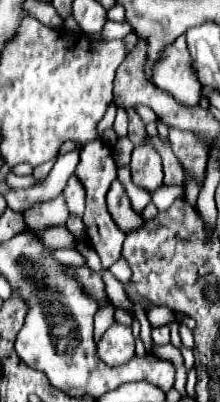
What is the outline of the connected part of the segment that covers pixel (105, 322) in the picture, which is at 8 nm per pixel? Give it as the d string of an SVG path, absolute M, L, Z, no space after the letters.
M108 307L106 309L100 309L96 313L96 319L94 319L94 343L96 345L102 339L104 329L108 329L112 325L112 313L114 313L114 309L108 309Z

